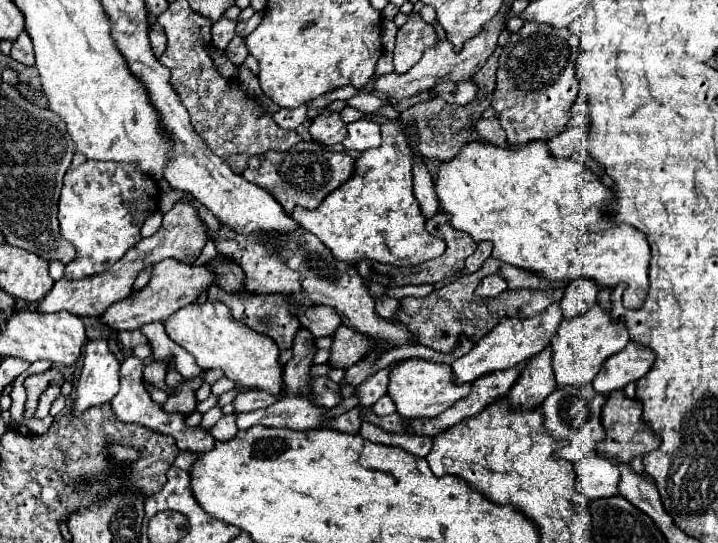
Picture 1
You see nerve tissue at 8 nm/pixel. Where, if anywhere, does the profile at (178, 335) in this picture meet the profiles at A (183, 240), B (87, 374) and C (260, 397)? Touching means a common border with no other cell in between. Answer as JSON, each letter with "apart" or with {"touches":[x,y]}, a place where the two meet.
{"A":"apart","B":"apart","C":{"touches":[267,390]}}

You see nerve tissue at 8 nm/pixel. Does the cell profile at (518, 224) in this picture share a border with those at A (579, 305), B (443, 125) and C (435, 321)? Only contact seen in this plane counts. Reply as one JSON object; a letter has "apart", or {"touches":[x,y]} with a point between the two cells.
{"A":{"touches":[586,278]},"B":{"touches":[462,149]},"C":{"touches":[521,268]}}

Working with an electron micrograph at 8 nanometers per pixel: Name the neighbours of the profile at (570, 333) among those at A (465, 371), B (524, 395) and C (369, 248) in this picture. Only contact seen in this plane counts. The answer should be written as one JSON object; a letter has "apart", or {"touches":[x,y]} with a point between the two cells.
{"A":{"touches":[555,332]},"B":{"touches":[552,366]},"C":"apart"}

